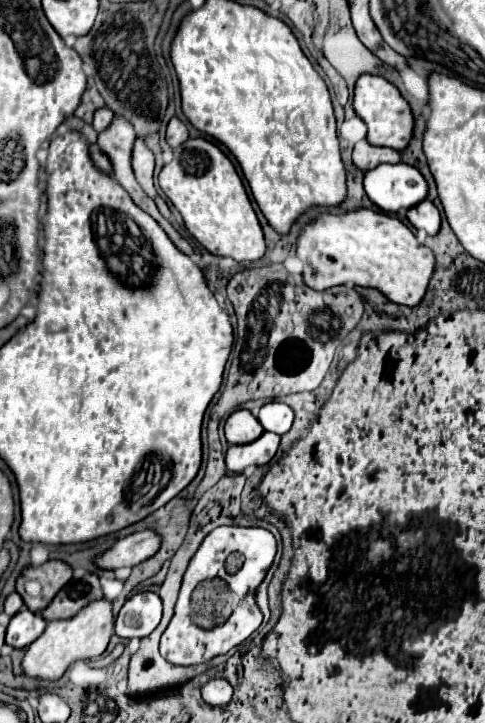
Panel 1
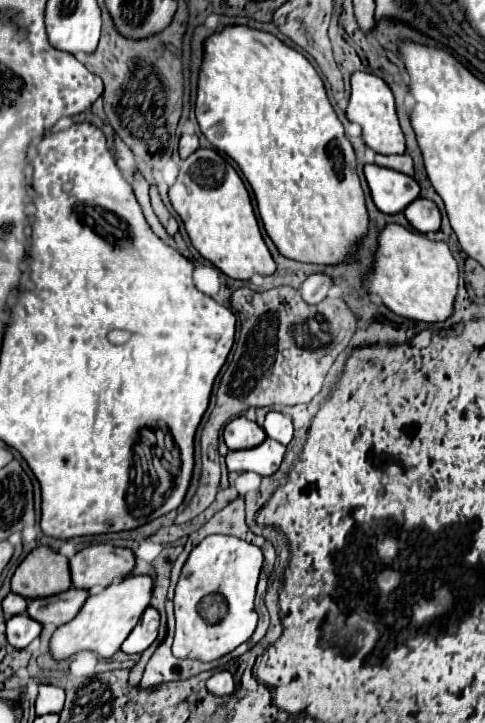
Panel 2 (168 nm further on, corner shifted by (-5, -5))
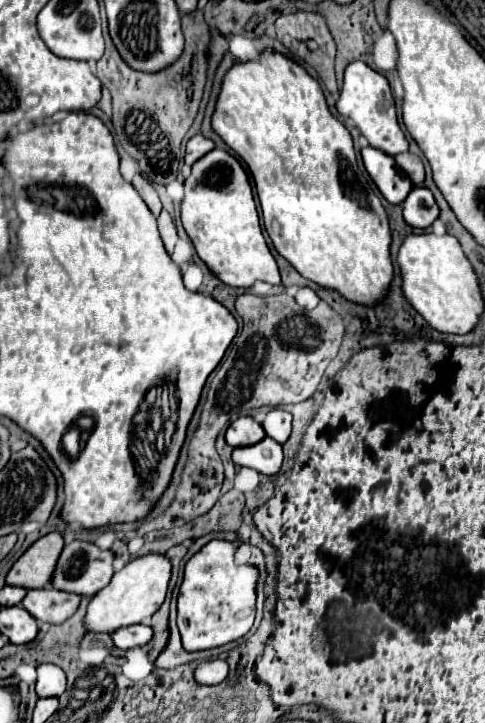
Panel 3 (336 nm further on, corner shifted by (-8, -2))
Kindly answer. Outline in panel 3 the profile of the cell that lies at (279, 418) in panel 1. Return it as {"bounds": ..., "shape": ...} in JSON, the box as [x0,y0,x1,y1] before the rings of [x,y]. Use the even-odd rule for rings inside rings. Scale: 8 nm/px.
{"bounds":[262,408,292,444],"shape":[[[276,408],[276,410],[268,412],[268,416],[262,422],[262,426],[264,426],[264,430],[266,430],[266,434],[270,438],[274,438],[276,442],[284,444],[288,440],[288,436],[290,436],[290,430],[292,430],[290,422],[292,422],[292,416],[288,412]]]}

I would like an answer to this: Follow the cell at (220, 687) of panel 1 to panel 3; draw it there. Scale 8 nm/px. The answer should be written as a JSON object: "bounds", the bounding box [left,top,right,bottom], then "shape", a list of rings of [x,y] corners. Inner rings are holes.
{"bounds":[196,660,230,686],"shape":[[[210,660],[210,662],[202,662],[198,668],[196,668],[196,680],[200,684],[208,684],[208,686],[214,686],[214,684],[222,684],[226,680],[226,676],[230,674],[230,668],[228,668],[228,662],[226,660]]]}

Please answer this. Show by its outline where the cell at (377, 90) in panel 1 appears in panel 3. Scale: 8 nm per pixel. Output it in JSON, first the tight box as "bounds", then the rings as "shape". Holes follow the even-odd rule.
{"bounds":[336,62,408,156],"shape":[[[352,62],[346,72],[344,72],[344,88],[340,92],[340,98],[336,102],[336,110],[346,116],[352,118],[356,122],[356,126],[360,128],[362,136],[370,142],[370,146],[396,156],[400,152],[408,152],[408,140],[404,136],[404,132],[398,126],[398,118],[396,118],[396,106],[394,106],[394,98],[388,86],[388,80],[372,70],[368,64],[364,62]]]}

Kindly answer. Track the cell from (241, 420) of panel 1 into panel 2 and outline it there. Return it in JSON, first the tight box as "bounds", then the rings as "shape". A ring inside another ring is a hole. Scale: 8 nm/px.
{"bounds":[223,417,265,451],"shape":[[[235,417],[227,423],[223,431],[225,445],[235,451],[235,449],[251,449],[257,447],[259,443],[265,441],[265,431],[251,419],[247,417]]]}

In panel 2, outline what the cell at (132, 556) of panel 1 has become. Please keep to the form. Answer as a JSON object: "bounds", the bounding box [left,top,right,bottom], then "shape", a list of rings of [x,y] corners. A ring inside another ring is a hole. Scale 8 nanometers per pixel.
{"bounds":[69,545,135,589],"shape":[[[93,545],[75,553],[69,559],[71,583],[77,589],[91,589],[95,585],[107,587],[113,581],[121,581],[135,567],[131,549],[113,545]]]}

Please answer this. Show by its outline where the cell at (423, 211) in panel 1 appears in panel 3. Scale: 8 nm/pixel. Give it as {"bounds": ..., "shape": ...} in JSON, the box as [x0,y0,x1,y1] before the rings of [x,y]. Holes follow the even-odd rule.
{"bounds":[406,188,438,228],"shape":[[[414,188],[406,202],[406,222],[414,228],[428,228],[438,218],[438,206],[428,188]]]}

